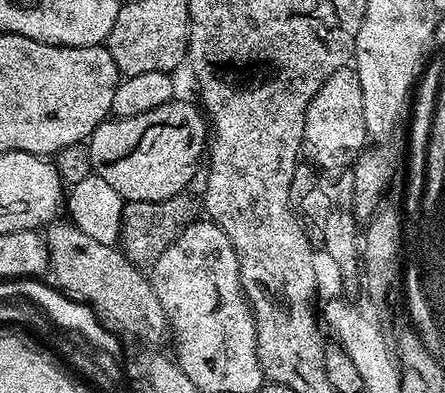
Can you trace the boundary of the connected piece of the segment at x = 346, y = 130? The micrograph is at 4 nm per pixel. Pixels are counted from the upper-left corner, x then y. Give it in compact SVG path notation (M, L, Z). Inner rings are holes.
M355 71L333 72L318 92L314 94L311 102L308 103L308 112L304 115L303 155L320 170L344 168L347 164L349 167L355 165L356 160L365 151L364 140L366 141L366 133L364 131L364 119L362 118L362 86L358 82Z

